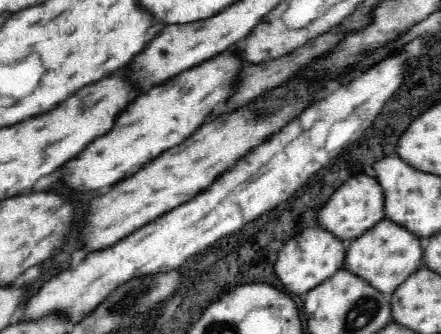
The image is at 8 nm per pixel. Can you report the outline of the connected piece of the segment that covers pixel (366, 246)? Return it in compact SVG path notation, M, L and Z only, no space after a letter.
M383 220L383 222L375 224L375 228L367 230L363 236L359 236L351 242L344 268L351 268L351 272L358 273L373 288L379 288L381 292L393 292L399 284L403 284L407 280L409 274L417 272L421 268L421 264L423 264L421 240L407 228L403 228L391 220Z

